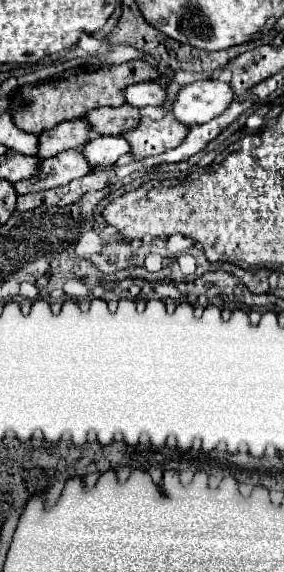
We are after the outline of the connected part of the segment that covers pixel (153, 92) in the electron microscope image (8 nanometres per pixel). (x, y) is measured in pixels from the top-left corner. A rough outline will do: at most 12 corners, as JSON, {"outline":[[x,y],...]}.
{"outline":[[156,82],[128,86],[132,106],[162,106],[166,90]]}

